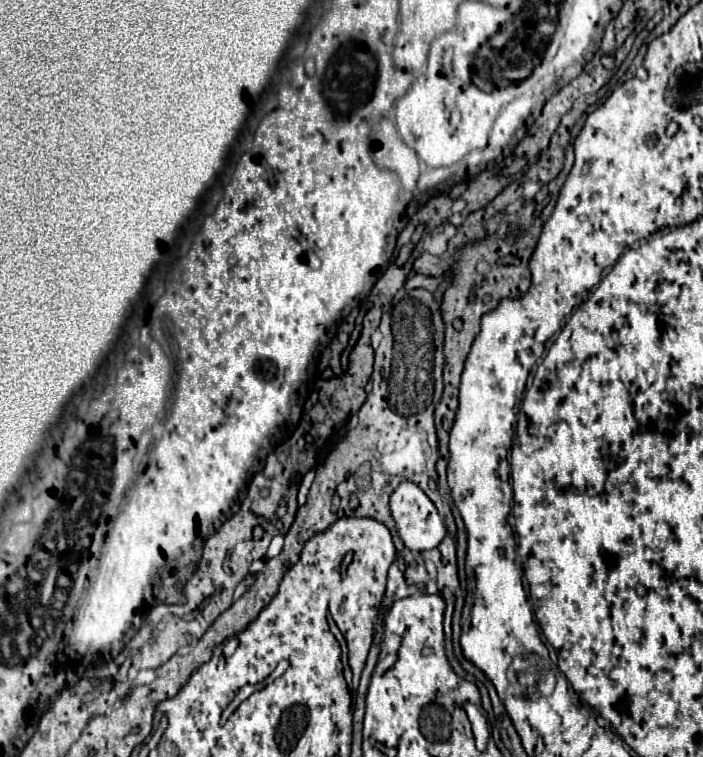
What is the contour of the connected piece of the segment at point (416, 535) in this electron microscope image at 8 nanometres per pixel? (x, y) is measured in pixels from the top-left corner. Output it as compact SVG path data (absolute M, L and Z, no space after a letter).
M401 482L395 492L391 494L391 514L393 520L397 524L397 532L399 538L403 540L403 544L413 550L413 552L423 552L423 550L433 550L445 536L447 536L447 528L443 518L439 516L435 504L429 500L429 496L413 482Z

